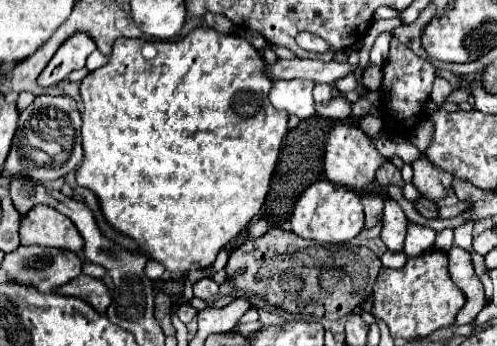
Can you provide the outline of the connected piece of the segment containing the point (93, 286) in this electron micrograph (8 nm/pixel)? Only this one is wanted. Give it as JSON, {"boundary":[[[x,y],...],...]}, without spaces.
{"boundary":[[[89,275],[75,277],[73,281],[69,281],[69,285],[63,285],[61,289],[57,289],[57,293],[69,295],[69,297],[79,297],[79,299],[87,301],[89,305],[93,305],[93,309],[97,309],[97,313],[105,313],[111,303],[107,285],[101,279],[95,279]]]}

